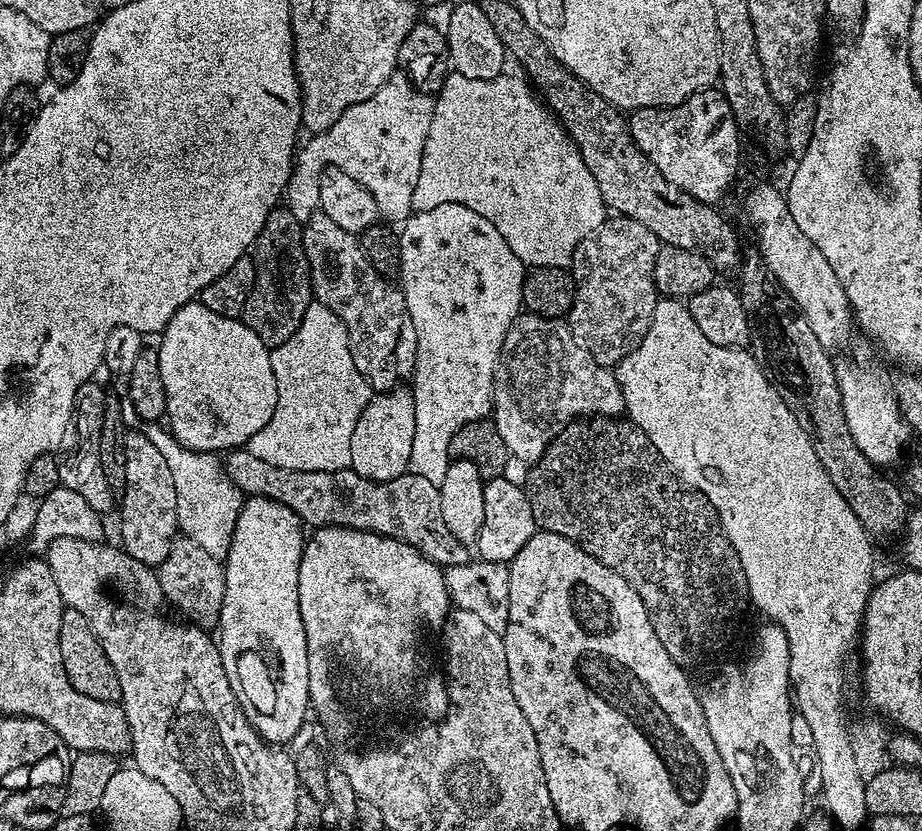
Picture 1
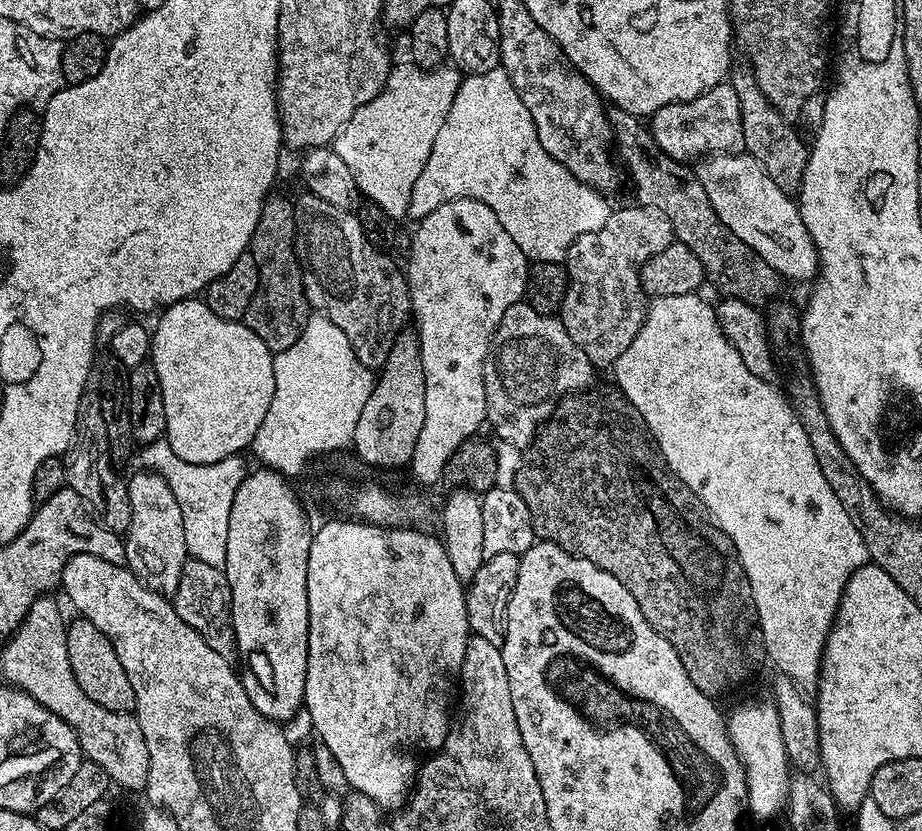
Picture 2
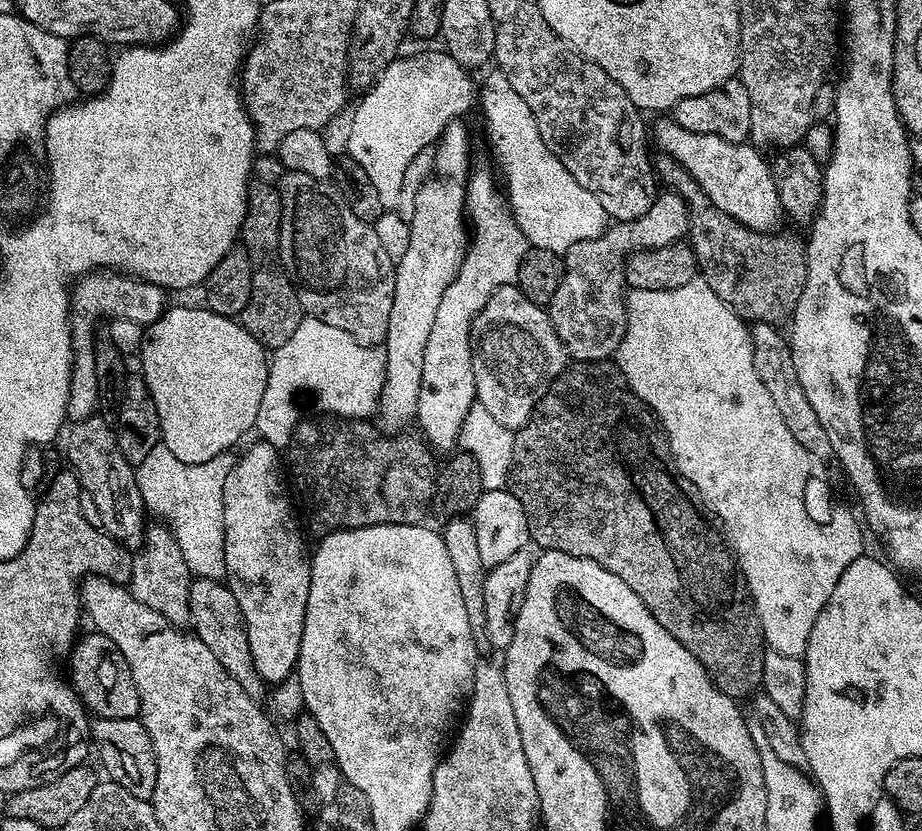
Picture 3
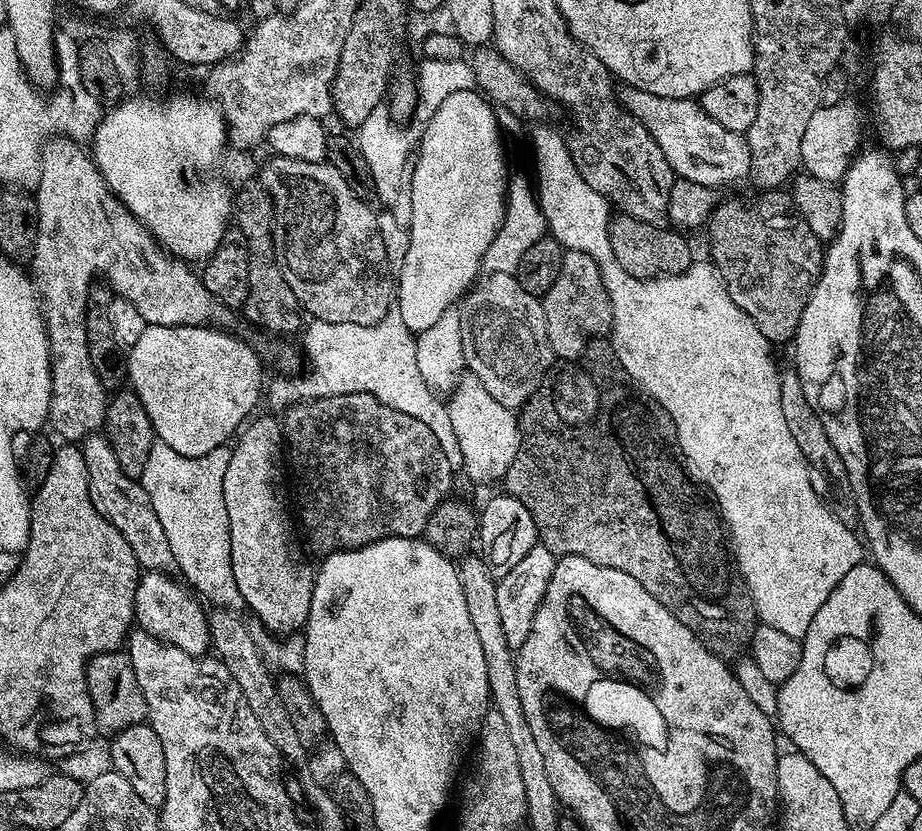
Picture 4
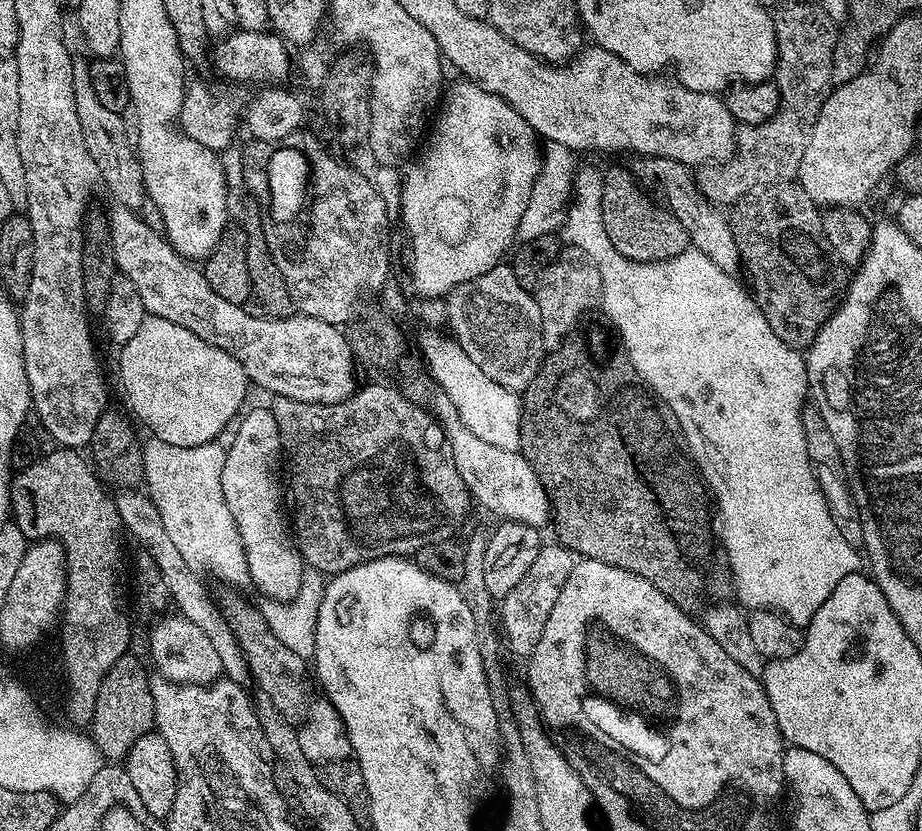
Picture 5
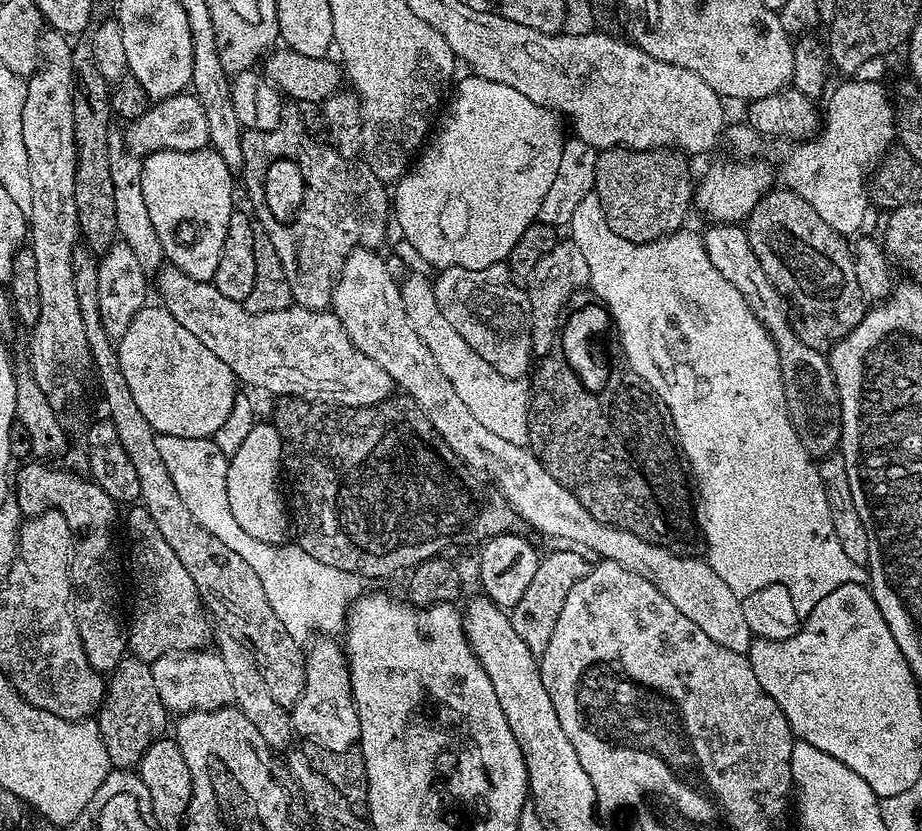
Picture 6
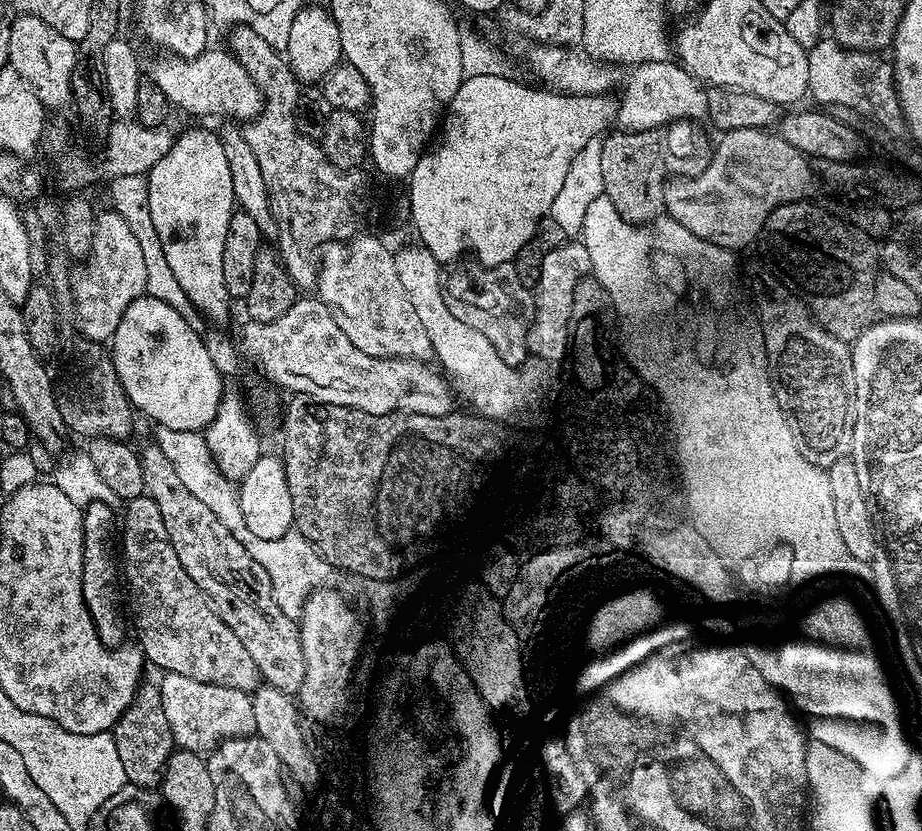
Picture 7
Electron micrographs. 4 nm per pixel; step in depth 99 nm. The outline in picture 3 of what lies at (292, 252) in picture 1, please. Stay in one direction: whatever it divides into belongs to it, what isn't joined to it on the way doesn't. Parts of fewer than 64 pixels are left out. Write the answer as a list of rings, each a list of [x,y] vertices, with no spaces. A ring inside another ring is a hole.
[[[259,178],[253,179],[248,185],[246,218],[244,225],[240,227],[243,247],[247,248],[252,259],[252,289],[250,302],[246,302],[238,320],[245,330],[254,334],[254,338],[258,338],[265,350],[274,350],[290,342],[294,330],[298,330],[306,315],[303,306],[300,305],[300,299],[296,297],[296,287],[292,284],[289,273],[281,270],[274,259],[273,241],[271,244],[267,240],[268,228],[279,229],[281,222],[282,198],[279,187],[275,183],[267,184]]]

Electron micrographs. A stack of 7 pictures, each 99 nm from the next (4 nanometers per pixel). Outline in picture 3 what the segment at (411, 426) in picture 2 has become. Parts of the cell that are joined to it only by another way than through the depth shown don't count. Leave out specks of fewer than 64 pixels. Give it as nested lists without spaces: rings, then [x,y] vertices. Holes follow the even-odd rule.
[[[462,123],[448,124],[435,145],[436,177],[415,189],[410,246],[402,260],[395,263],[394,306],[390,306],[390,326],[382,345],[386,374],[378,409],[379,427],[388,434],[399,433],[416,420],[422,362],[426,358],[430,329],[438,315],[438,302],[442,302],[446,286],[454,282],[468,252],[470,228],[466,223],[466,185],[470,179],[468,155],[472,152],[472,144],[468,141],[468,128]]]

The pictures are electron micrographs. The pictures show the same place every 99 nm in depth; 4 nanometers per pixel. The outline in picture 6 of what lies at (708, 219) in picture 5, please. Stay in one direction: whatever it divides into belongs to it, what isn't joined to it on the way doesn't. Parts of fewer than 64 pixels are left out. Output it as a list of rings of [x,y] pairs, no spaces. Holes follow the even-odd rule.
[[[712,222],[707,226],[709,228],[703,230],[702,239],[710,262],[714,262],[714,270],[718,270],[722,274],[722,278],[726,278],[726,282],[730,282],[730,286],[734,286],[740,291],[742,298],[758,318],[758,322],[764,324],[764,329],[768,331],[770,338],[776,343],[776,349],[780,355],[780,373],[788,402],[788,413],[798,438],[804,443],[804,448],[809,456],[813,458],[822,458],[835,453],[840,447],[840,395],[836,389],[836,379],[832,368],[828,365],[827,355],[806,346],[806,342],[802,342],[798,338],[798,334],[792,328],[788,302],[784,299],[783,294],[772,285],[766,270],[762,270],[762,262],[758,262],[758,258],[750,246],[747,231],[740,224]]]

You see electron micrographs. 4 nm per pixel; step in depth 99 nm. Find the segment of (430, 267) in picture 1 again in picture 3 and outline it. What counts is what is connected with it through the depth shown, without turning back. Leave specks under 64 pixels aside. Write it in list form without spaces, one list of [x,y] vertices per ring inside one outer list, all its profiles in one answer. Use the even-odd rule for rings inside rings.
[[[480,168],[471,173],[470,179],[466,185],[466,216],[470,221],[470,239],[468,242],[468,252],[464,256],[462,266],[458,270],[458,274],[454,278],[454,282],[450,282],[450,286],[446,286],[446,294],[442,294],[442,302],[438,302],[438,315],[434,318],[434,326],[430,329],[430,339],[426,342],[426,358],[422,362],[422,386],[418,394],[418,406],[416,407],[416,420],[420,424],[419,431],[422,433],[423,439],[427,441],[433,449],[457,447],[462,424],[466,420],[467,414],[470,413],[472,405],[477,403],[476,398],[476,379],[474,378],[474,366],[472,365],[472,323],[476,315],[480,313],[482,308],[486,306],[486,302],[490,302],[490,298],[502,286],[507,284],[516,284],[520,267],[523,264],[524,256],[500,256],[500,204],[506,199],[505,193],[502,191],[501,185],[492,177],[492,172],[488,168]]]

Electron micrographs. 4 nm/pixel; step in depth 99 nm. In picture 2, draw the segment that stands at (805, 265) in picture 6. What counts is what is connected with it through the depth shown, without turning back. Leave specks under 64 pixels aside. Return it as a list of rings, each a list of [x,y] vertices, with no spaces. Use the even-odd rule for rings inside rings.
[[[613,107],[611,111],[619,133],[620,148],[629,160],[622,168],[632,179],[632,188],[636,191],[635,203],[646,208],[657,208],[666,214],[672,224],[673,237],[698,254],[707,283],[712,283],[721,292],[721,297],[744,300],[757,306],[775,301],[779,297],[776,295],[780,292],[782,277],[754,249],[746,246],[738,234],[730,234],[730,230],[726,230],[722,218],[714,214],[714,206],[710,206],[710,198],[706,198],[706,190],[702,190],[702,182],[695,171],[685,161],[675,160],[662,151],[658,142],[654,142],[651,127],[640,128],[631,114],[621,108]]]

